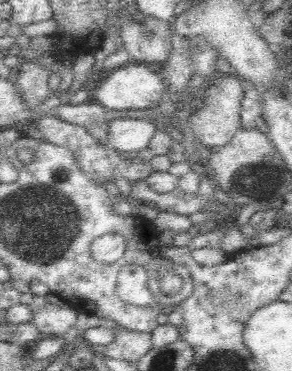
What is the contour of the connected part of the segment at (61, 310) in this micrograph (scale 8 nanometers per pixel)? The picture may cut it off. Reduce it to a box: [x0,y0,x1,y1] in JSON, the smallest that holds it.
[29,299,79,337]

